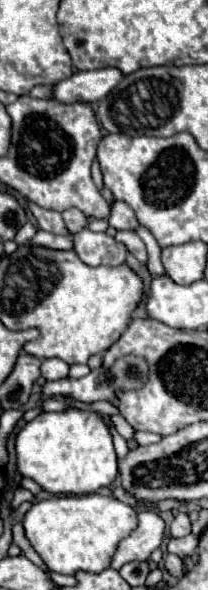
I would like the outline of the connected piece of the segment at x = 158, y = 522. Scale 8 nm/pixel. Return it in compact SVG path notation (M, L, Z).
M139 510L137 518L139 518L137 528L117 544L117 550L111 558L109 568L121 570L121 566L125 566L127 562L149 560L151 552L159 548L165 522L159 518L155 510Z

